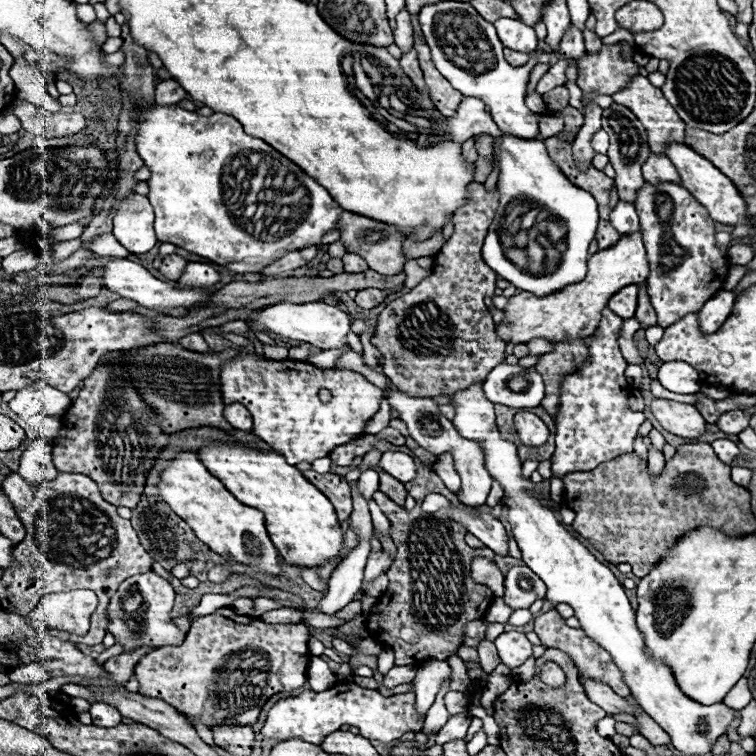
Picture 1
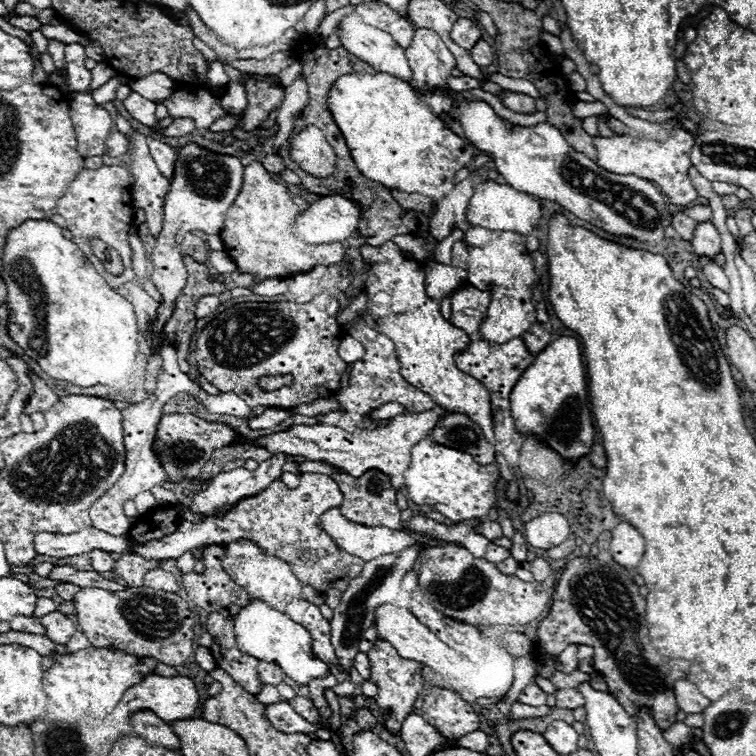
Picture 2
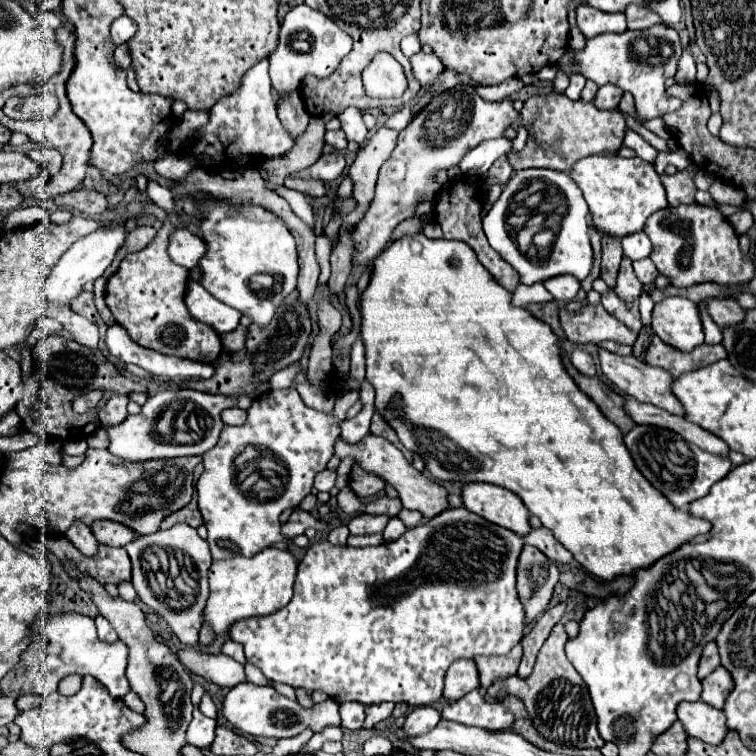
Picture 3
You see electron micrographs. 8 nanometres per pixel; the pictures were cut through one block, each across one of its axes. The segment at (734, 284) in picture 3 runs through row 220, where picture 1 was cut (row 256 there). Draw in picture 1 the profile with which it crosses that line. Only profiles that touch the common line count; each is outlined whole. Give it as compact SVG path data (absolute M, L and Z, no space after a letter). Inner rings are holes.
M644 184L638 192L636 200L636 212L640 216L640 230L646 246L646 256L648 256L648 296L650 302L658 314L658 326L668 328L670 324L676 324L682 320L682 316L690 312L700 312L702 304L706 304L712 296L716 296L726 280L726 274L730 268L728 254L716 244L716 230L714 230L714 220L710 218L708 210L682 186L678 184Z

